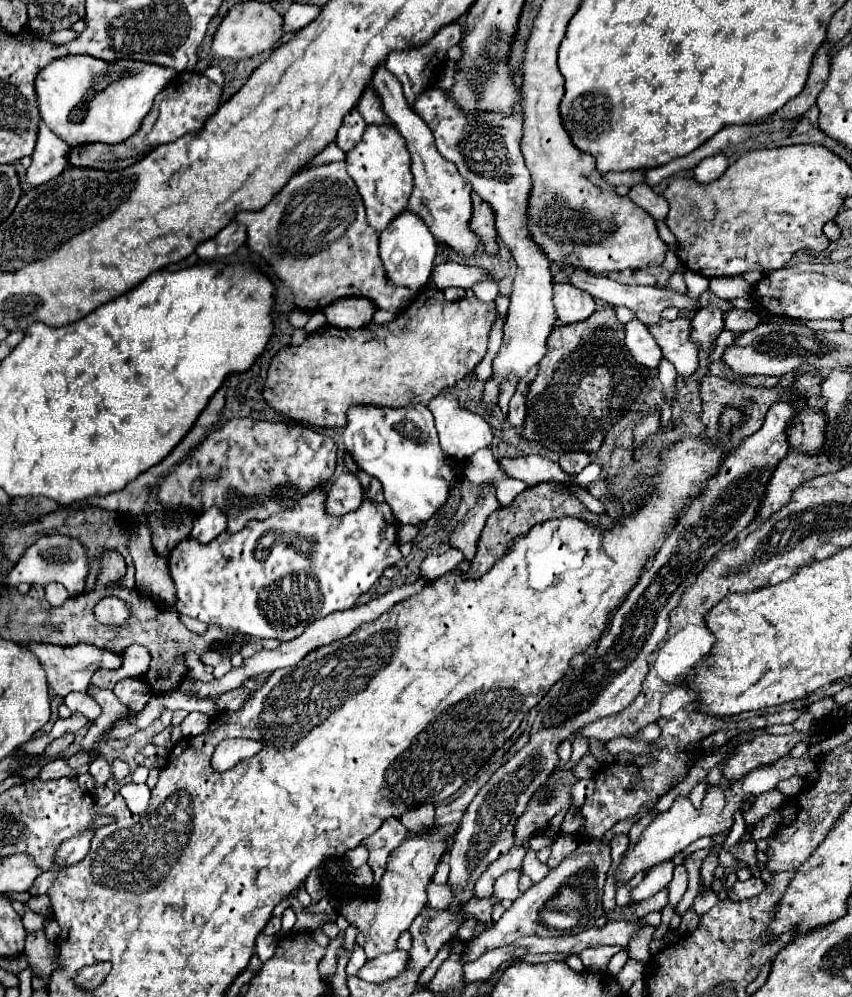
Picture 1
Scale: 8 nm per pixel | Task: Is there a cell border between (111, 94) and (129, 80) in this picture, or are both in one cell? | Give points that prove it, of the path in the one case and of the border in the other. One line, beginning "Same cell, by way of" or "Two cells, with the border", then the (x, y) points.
Same cell, by way of (124, 93)

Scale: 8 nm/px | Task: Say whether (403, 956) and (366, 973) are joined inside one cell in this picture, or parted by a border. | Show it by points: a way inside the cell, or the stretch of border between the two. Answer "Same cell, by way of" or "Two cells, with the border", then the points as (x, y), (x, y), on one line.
Same cell, by way of (384, 972)

